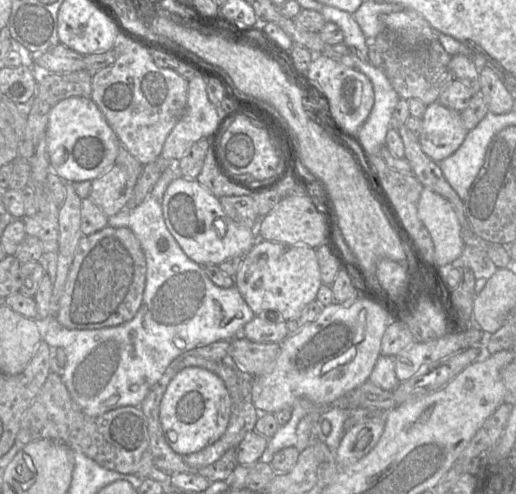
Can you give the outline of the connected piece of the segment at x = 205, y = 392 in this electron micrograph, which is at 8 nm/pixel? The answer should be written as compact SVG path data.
M186 367L169 383L160 403L159 419L168 445L179 455L198 452L225 433L232 400L224 382L213 372Z

